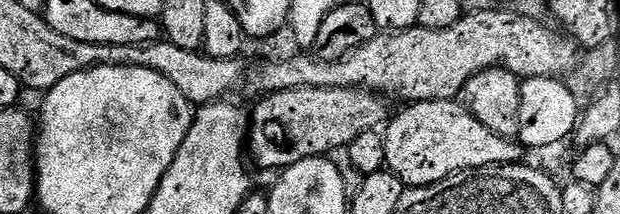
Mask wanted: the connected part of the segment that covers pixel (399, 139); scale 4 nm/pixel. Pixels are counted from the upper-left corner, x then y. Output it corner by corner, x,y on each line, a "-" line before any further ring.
432,100
413,102
396,119
387,124
384,134
386,143
387,168
395,174
405,186
420,188
433,185
442,179
452,177
466,170
484,169
486,166
519,164
525,148
513,138
496,135
488,127
484,127
478,119
470,115
467,108
457,100

